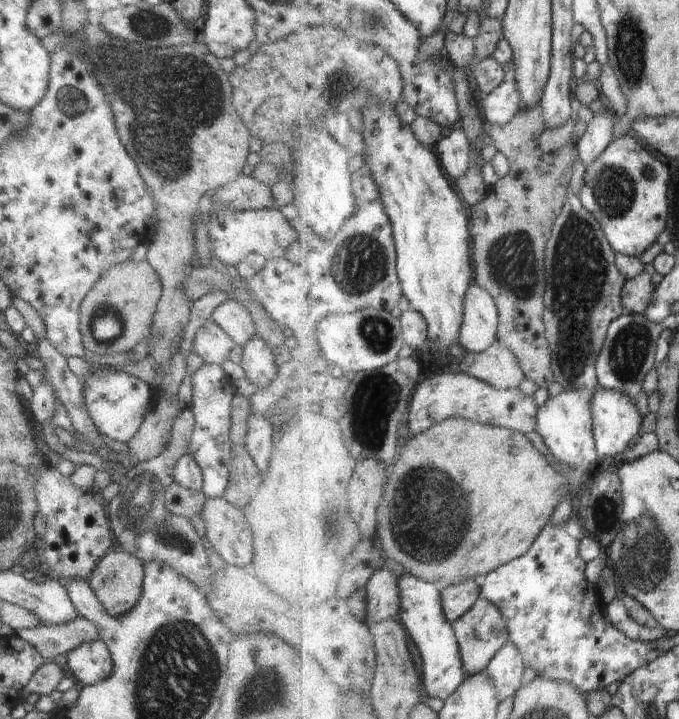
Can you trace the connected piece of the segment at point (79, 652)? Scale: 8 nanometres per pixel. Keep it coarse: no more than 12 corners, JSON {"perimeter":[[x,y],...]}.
{"perimeter":[[102,640],[84,642],[66,656],[66,673],[78,687],[112,674]]}

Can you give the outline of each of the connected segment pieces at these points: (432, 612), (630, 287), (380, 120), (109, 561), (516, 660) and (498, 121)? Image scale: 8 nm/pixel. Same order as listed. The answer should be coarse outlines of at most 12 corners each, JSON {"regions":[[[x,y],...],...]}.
{"regions":[[[399,578],[425,688],[446,701],[467,668],[442,585]],[[650,271],[627,280],[624,306],[630,313],[645,313],[657,287]],[[391,105],[364,110],[410,308],[460,343],[471,211]],[[115,546],[88,583],[104,610],[120,616],[140,600],[144,570]],[[508,642],[485,670],[500,700],[516,697],[525,682],[527,660]],[[510,75],[492,94],[481,98],[484,118],[506,126],[525,103]]]}

